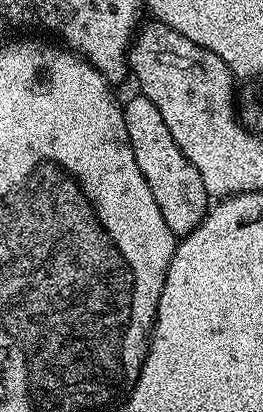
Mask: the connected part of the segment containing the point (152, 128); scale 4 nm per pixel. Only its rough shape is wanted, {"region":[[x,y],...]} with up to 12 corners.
{"region":[[150,98],[122,107],[138,170],[176,237],[210,197]]}

